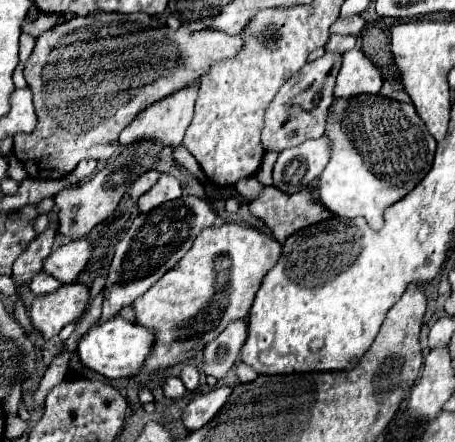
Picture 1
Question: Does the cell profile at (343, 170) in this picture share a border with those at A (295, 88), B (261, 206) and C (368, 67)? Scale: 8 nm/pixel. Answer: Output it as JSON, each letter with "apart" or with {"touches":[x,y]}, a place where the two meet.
{"A":{"touches":[326,116]},"B":{"touches":[320,202]},"C":{"touches":[356,94]}}

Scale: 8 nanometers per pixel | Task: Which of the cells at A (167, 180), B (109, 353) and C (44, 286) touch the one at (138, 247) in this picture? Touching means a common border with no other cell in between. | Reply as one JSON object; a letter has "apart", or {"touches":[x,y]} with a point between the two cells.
{"A":{"touches":[162,203]},"B":{"touches":[107,319]},"C":"apart"}

